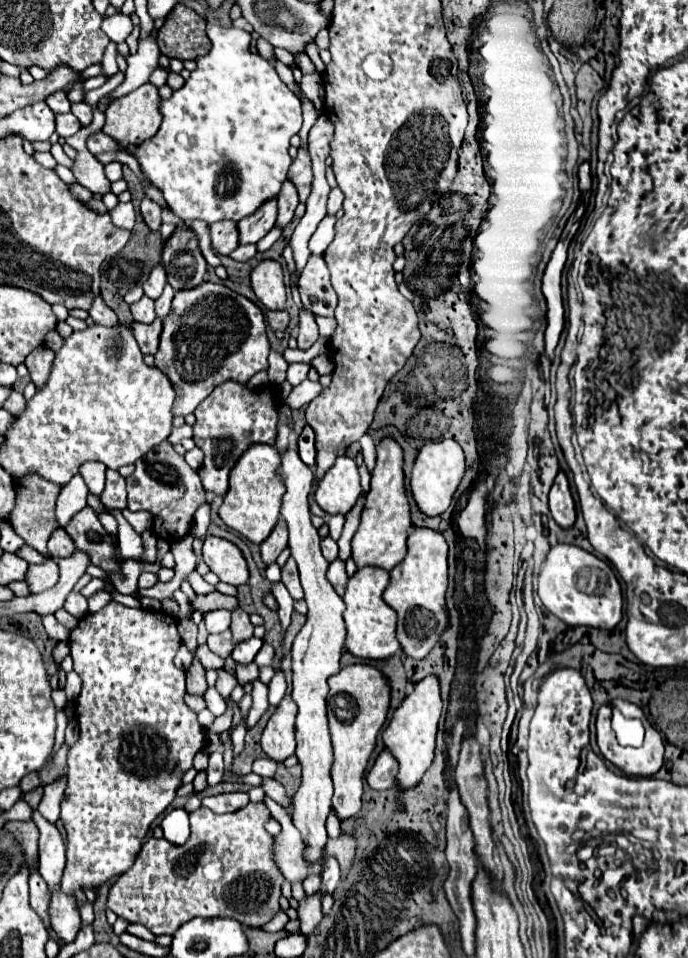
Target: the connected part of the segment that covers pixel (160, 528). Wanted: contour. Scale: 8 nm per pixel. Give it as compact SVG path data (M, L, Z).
M161 443L155 451L149 451L139 463L135 463L135 471L127 477L127 495L129 495L129 511L149 511L153 517L151 531L167 541L181 541L193 523L195 511L207 501L207 493L201 485L197 471L193 471L187 461L175 453L173 445Z

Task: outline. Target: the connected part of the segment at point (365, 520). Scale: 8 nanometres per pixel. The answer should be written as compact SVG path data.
M383 439L377 445L377 465L371 475L371 489L367 493L365 507L361 511L361 523L353 537L353 561L361 567L381 567L391 571L397 563L403 561L407 551L405 541L411 529L411 515L409 515L409 499L405 493L403 481L403 451L393 439Z

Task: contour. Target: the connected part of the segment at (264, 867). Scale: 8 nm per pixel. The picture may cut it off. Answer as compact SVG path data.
M249 803L247 807L243 807L243 809L235 811L235 813L225 813L225 815L217 815L217 813L213 813L211 809L201 807L201 809L197 809L195 813L191 813L189 817L191 817L191 837L189 837L189 841L187 841L185 845L173 845L173 843L169 843L167 839L155 839L155 837L151 837L147 843L143 843L143 847L141 847L141 851L139 851L139 855L137 855L133 867L131 867L129 871L125 871L125 873L117 879L117 883L109 889L107 907L109 907L115 915L127 919L129 923L141 923L141 925L145 925L153 935L173 935L183 923L187 923L187 921L193 919L193 917L209 917L209 919L211 919L211 917L229 917L229 919L239 921L239 923L245 925L245 927L263 927L265 923L269 923L269 921L281 911L281 907L279 907L281 871L279 871L279 869L275 867L275 863L273 863L273 837L265 831L265 821L271 819L267 805L265 805L265 803Z

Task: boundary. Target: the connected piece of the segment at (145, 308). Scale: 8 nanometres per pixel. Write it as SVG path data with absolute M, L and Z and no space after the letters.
M141 297L137 303L131 305L133 319L139 323L153 323L155 321L155 311L153 311L153 301L147 297Z

